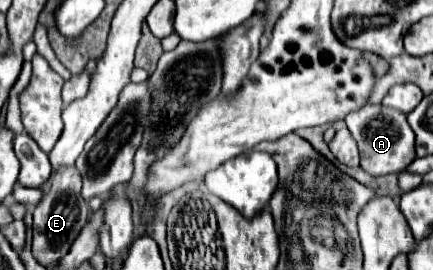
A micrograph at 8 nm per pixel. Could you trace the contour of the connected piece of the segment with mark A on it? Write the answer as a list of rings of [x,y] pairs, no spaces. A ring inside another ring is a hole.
[[[366,103],[362,109],[350,113],[344,121],[346,121],[352,137],[358,143],[360,167],[364,171],[368,171],[370,175],[396,173],[398,169],[404,169],[406,165],[410,165],[410,161],[416,159],[416,153],[414,153],[414,131],[410,129],[404,113],[400,113],[400,111],[392,109],[392,107]]]

